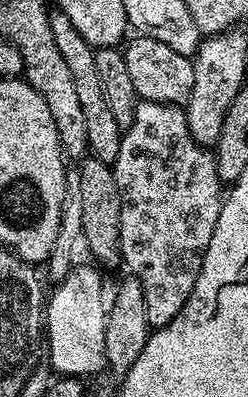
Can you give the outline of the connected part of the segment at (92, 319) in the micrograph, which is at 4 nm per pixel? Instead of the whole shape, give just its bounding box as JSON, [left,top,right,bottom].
[44,264,108,377]

